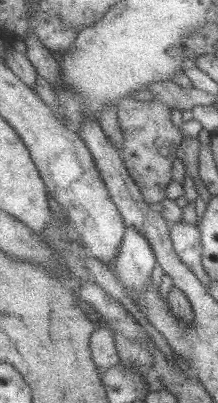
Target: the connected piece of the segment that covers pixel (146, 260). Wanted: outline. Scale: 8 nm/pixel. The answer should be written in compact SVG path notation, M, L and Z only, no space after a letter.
M128 229L112 271L122 279L123 287L134 293L144 293L157 264L151 242L137 230Z

